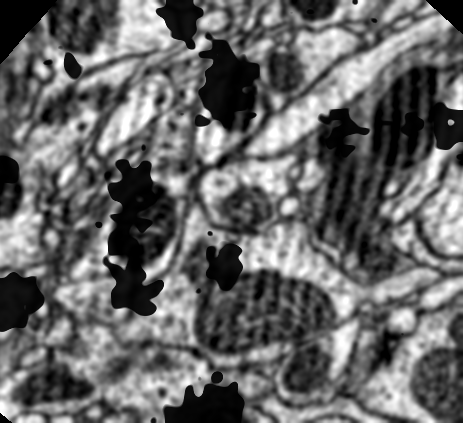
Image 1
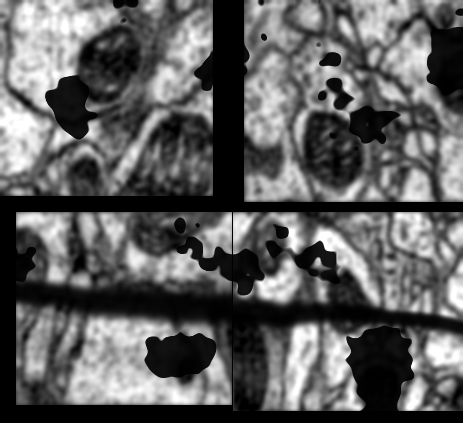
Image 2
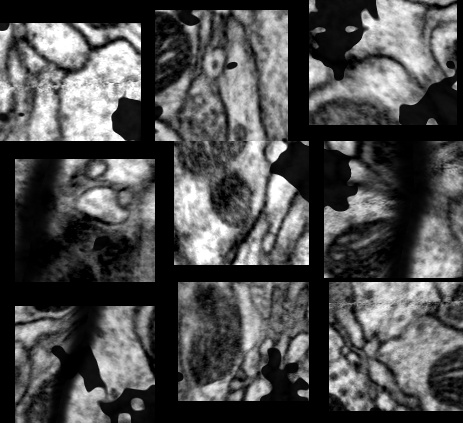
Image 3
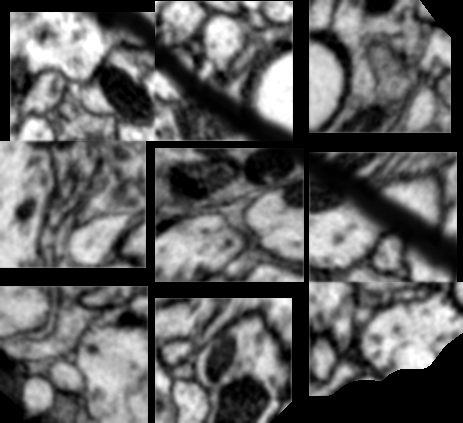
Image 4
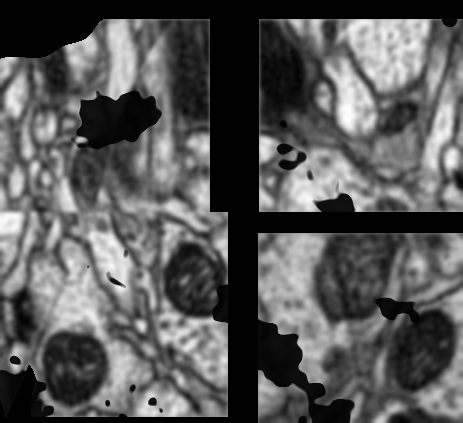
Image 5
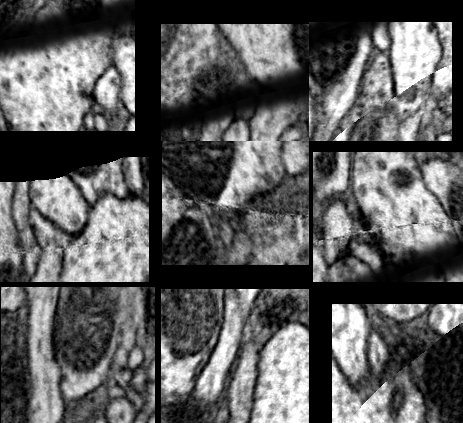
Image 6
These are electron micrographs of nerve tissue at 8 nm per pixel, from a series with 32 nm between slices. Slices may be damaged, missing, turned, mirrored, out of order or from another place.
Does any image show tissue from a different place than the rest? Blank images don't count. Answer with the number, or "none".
4

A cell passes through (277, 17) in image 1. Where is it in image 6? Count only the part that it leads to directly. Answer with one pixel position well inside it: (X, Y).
(119, 415)

